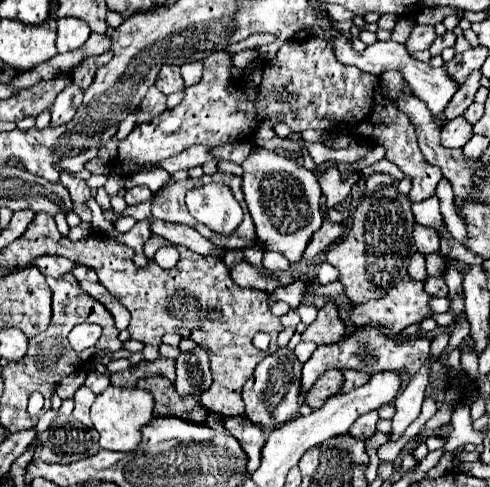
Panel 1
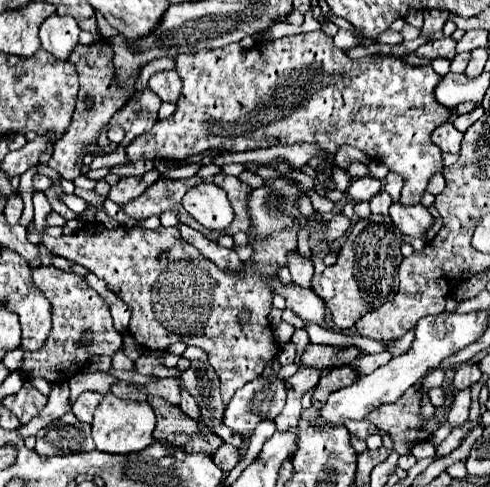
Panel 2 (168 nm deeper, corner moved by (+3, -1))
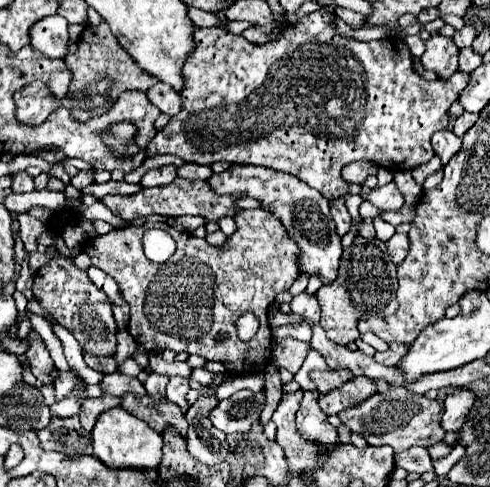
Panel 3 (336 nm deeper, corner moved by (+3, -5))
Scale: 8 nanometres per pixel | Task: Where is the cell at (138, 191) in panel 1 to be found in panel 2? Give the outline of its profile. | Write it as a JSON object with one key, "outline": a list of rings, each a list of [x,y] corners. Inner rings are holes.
{"outline":[[[149,171],[141,177],[125,177],[115,187],[111,187],[109,199],[115,201],[117,205],[125,205],[125,201],[133,201],[135,197],[139,197],[139,193],[143,193],[157,179],[159,179],[157,171]]]}

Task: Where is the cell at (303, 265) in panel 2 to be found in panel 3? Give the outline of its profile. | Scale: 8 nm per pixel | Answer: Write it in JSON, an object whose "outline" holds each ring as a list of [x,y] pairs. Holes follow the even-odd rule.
{"outline":[[[301,293],[291,301],[291,311],[299,313],[301,317],[307,317],[309,325],[317,325],[319,323],[319,303],[315,297]]]}

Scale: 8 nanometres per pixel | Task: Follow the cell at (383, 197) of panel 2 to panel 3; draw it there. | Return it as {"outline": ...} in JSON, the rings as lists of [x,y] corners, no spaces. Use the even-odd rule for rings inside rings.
{"outline":[[[375,217],[373,219],[373,225],[375,225],[375,231],[377,231],[377,239],[379,241],[389,241],[395,235],[395,227],[389,225],[387,221],[383,221],[381,217]]]}

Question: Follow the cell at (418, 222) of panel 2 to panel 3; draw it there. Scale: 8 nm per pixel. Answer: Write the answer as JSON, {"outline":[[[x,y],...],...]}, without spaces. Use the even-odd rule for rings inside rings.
{"outline":[[[391,181],[383,187],[375,187],[369,191],[367,199],[375,205],[375,207],[381,207],[383,211],[395,211],[395,209],[401,209],[401,205],[405,203],[403,201],[403,195],[399,193],[397,185]]]}

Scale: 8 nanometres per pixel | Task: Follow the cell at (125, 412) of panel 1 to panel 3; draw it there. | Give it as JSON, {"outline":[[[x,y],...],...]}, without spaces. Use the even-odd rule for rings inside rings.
{"outline":[[[115,407],[105,411],[93,431],[93,449],[95,457],[107,465],[109,469],[135,469],[135,471],[153,471],[159,467],[161,461],[161,447],[163,447],[163,437],[153,431],[145,421],[139,421],[131,413],[127,413],[123,407]]]}

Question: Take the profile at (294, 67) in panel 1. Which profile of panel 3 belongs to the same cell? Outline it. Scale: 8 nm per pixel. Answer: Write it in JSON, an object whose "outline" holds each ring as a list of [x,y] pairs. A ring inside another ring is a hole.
{"outline":[[[321,9],[315,13],[309,13],[301,19],[297,19],[293,25],[287,25],[287,29],[273,41],[265,43],[265,45],[255,45],[249,43],[247,39],[243,39],[241,35],[233,35],[221,27],[211,27],[211,29],[197,29],[195,31],[195,51],[191,53],[191,57],[187,57],[185,65],[183,65],[183,77],[185,77],[185,89],[181,93],[181,113],[171,117],[169,123],[163,127],[163,131],[159,131],[147,147],[149,157],[153,155],[177,155],[183,161],[191,161],[191,163],[201,163],[201,165],[211,165],[215,161],[227,161],[227,163],[253,163],[253,165],[263,165],[263,167],[271,167],[283,173],[291,173],[295,177],[299,177],[301,181],[305,181],[309,187],[317,189],[325,199],[333,201],[339,199],[343,195],[349,193],[349,183],[341,177],[341,169],[351,163],[351,161],[373,161],[379,167],[385,167],[389,171],[399,171],[399,169],[415,169],[423,163],[427,163],[433,157],[433,149],[431,149],[431,135],[435,131],[447,129],[449,125],[449,107],[457,101],[459,93],[467,87],[469,83],[469,75],[467,73],[455,73],[451,79],[447,81],[435,81],[429,83],[425,79],[421,79],[413,67],[411,67],[411,51],[409,47],[403,43],[403,39],[397,37],[389,37],[389,39],[381,39],[381,41],[357,41],[357,39],[349,39],[349,37],[341,37],[337,33],[337,25],[335,25],[335,13]]]}

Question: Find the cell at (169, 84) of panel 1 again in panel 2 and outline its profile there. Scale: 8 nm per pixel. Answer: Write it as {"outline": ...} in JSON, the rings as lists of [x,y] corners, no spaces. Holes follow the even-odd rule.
{"outline":[[[159,71],[149,79],[149,89],[157,93],[163,101],[175,103],[181,95],[181,81],[179,73],[175,71]]]}

